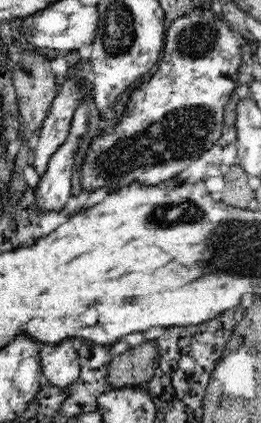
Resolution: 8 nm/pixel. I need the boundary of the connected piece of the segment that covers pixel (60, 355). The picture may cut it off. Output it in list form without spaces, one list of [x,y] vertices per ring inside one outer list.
[[[72,339],[61,344],[42,344],[40,349],[44,382],[59,388],[73,384],[80,374],[80,358]]]

